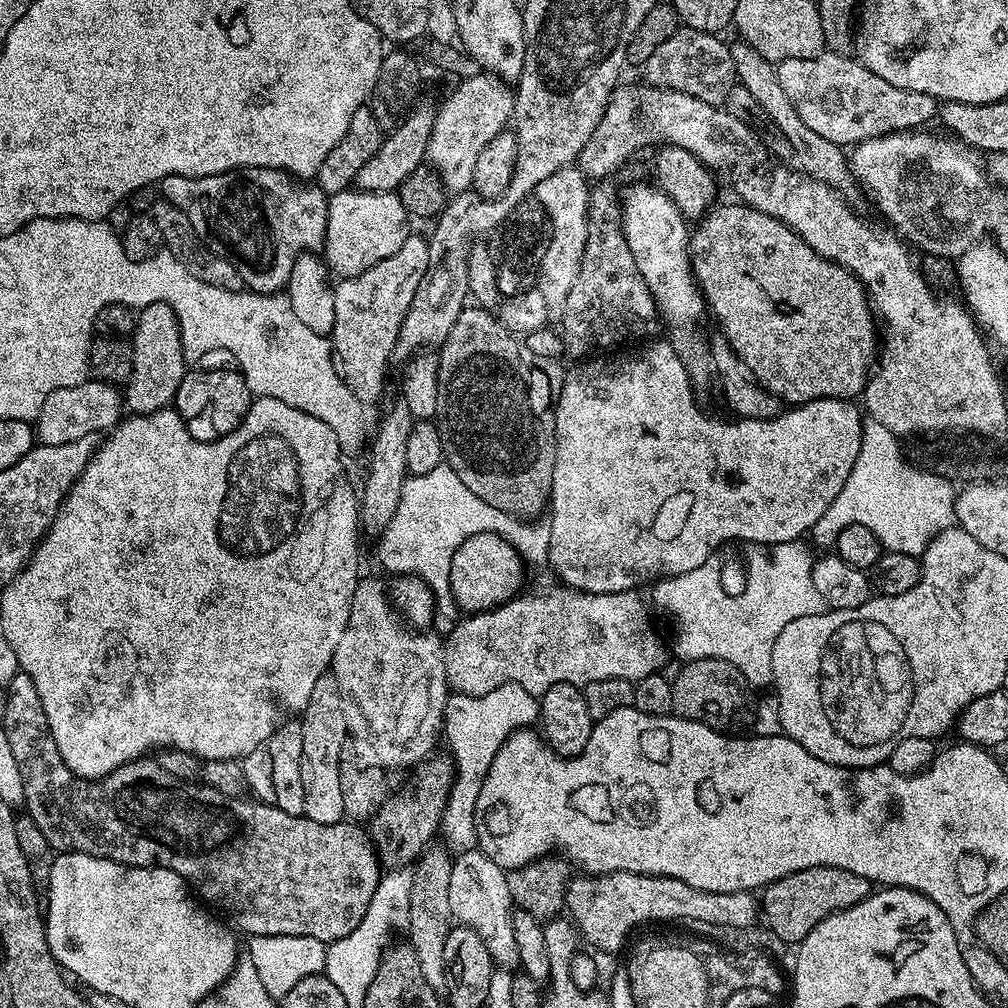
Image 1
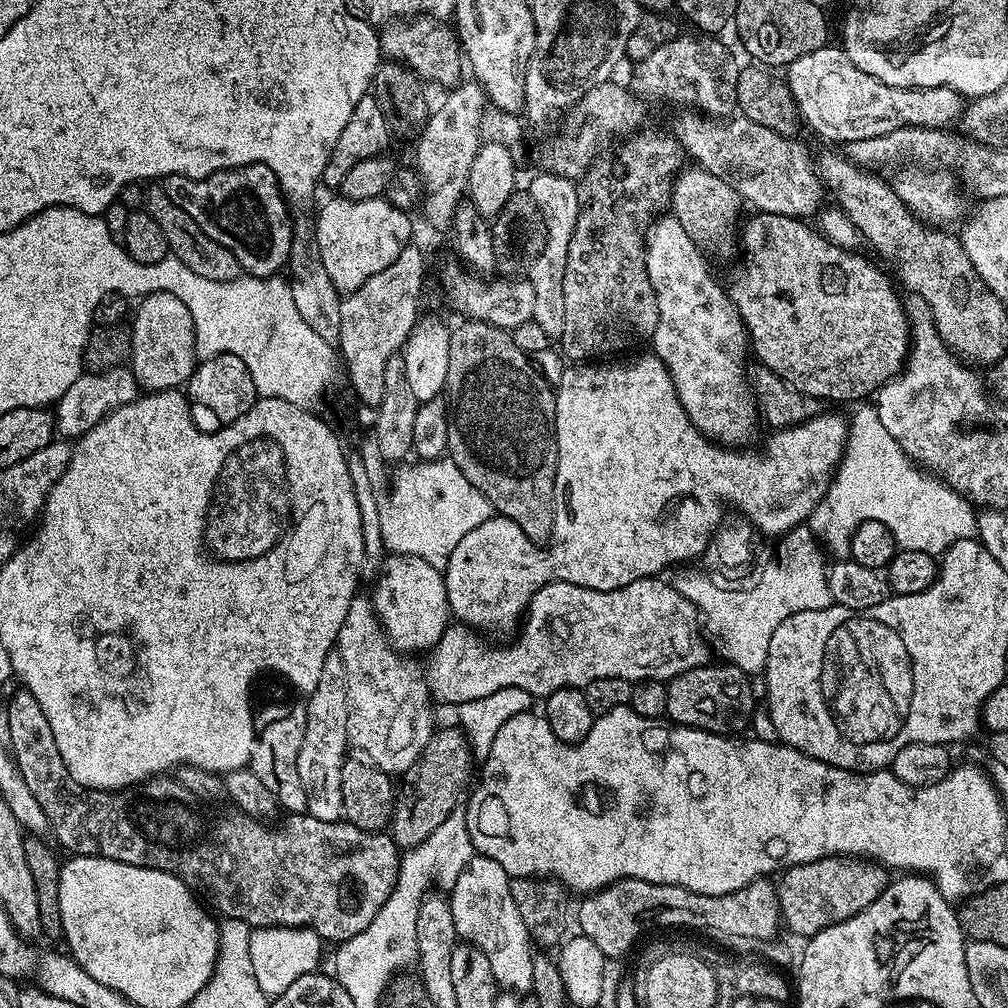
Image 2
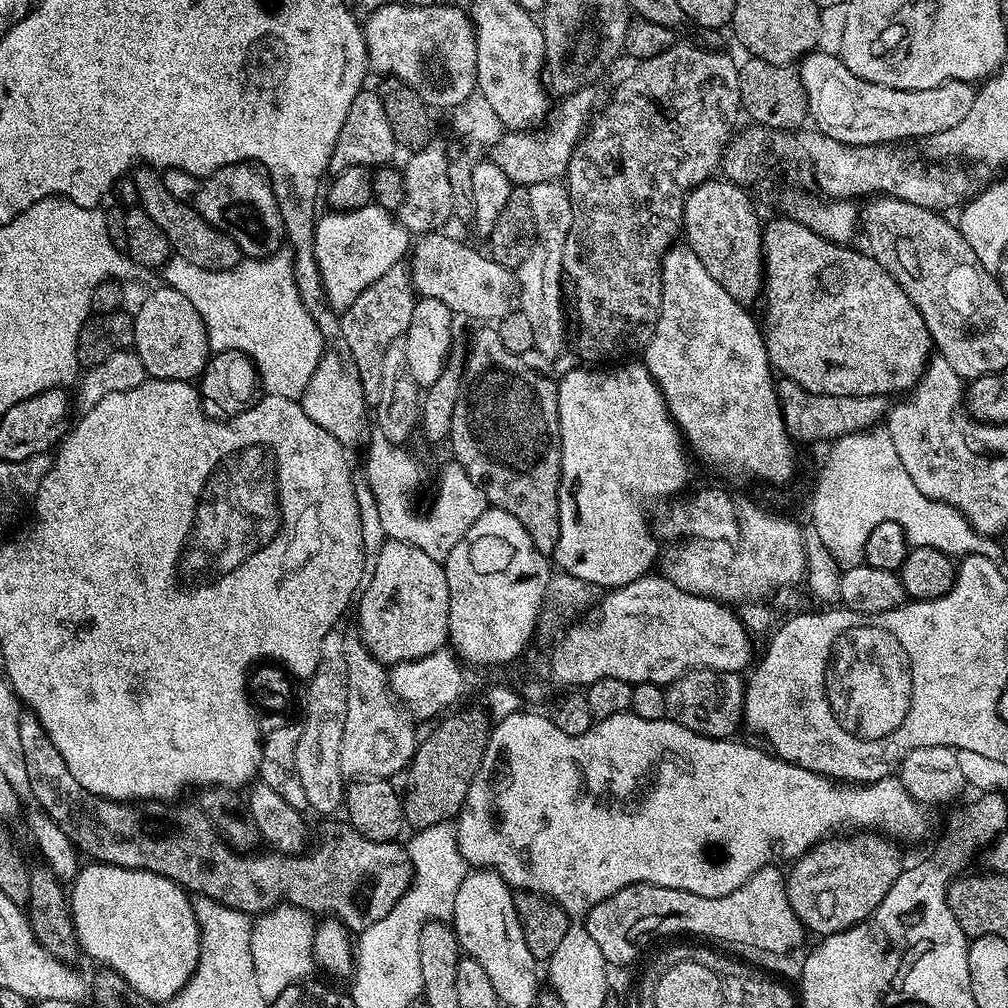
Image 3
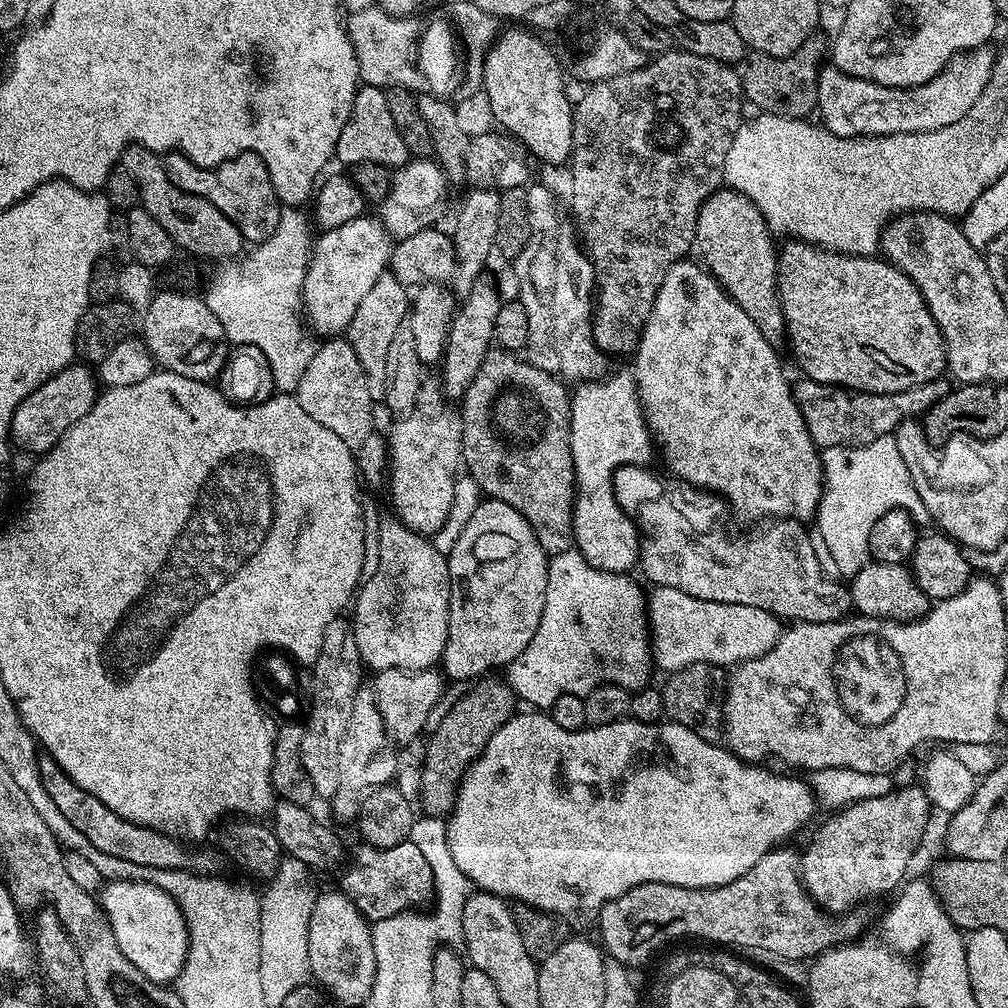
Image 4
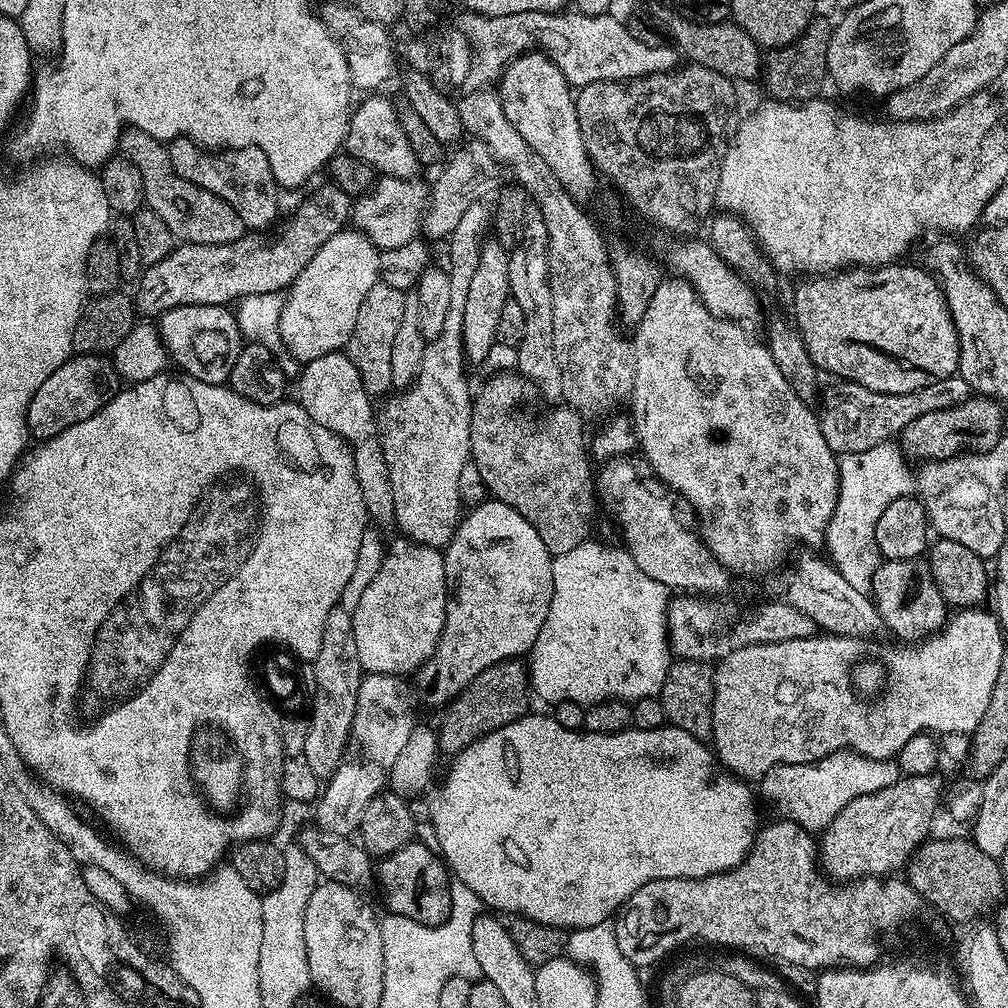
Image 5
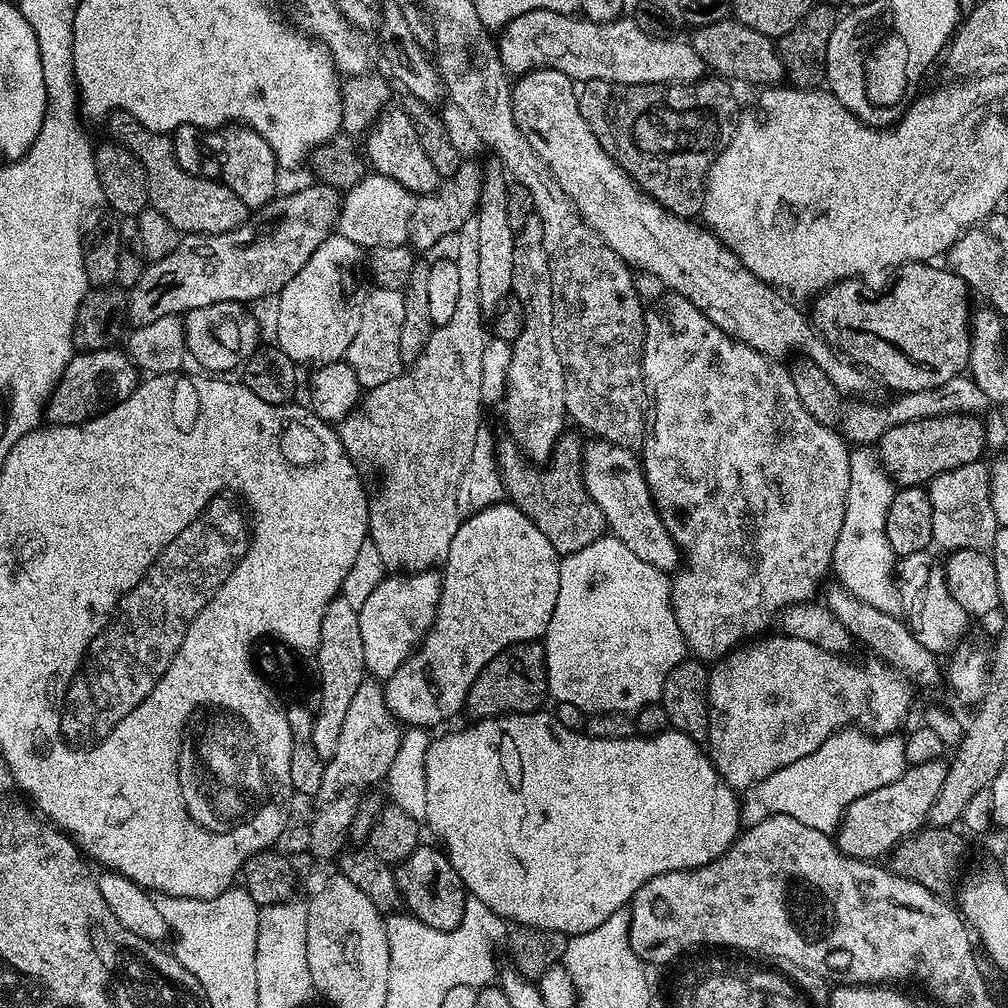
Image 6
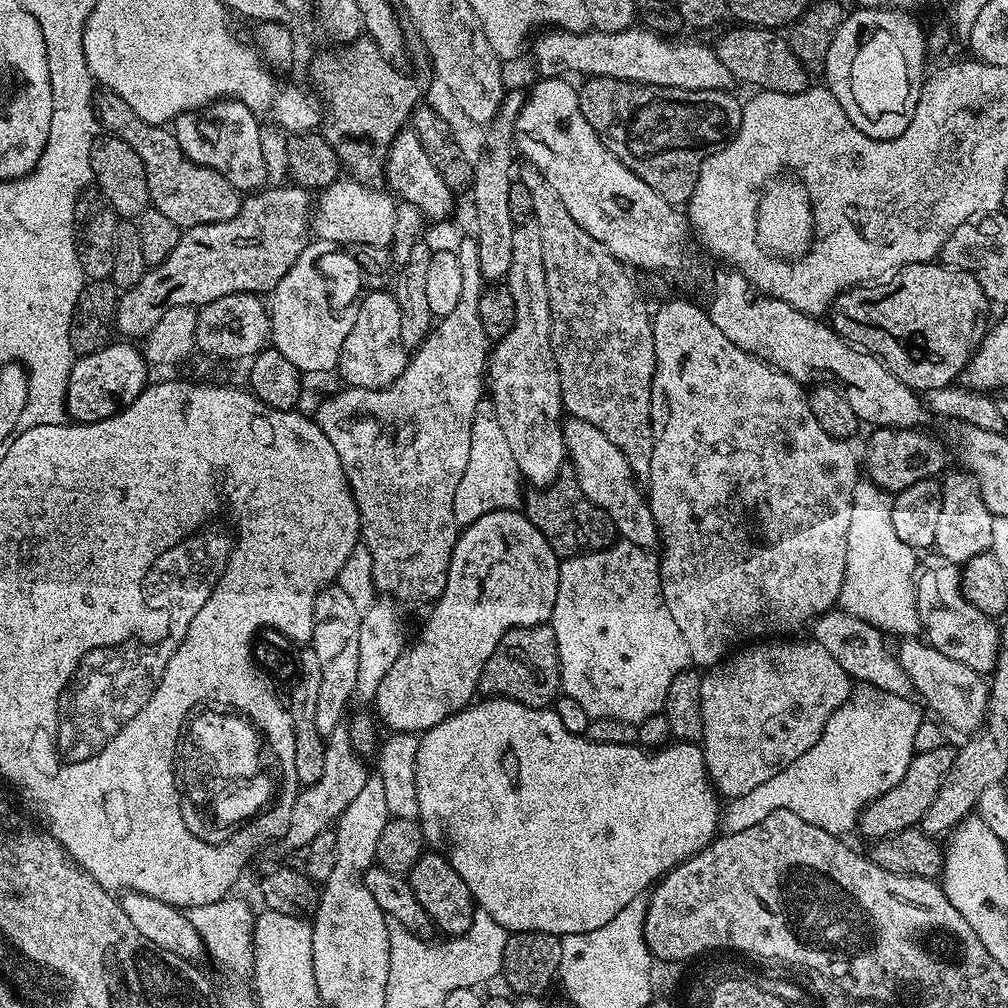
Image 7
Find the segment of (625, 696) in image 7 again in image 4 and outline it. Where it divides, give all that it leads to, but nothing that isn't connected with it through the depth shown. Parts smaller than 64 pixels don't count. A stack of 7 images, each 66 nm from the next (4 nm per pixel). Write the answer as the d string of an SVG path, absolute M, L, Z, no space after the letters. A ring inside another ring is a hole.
M575 550L559 552L559 554L549 559L546 606L542 606L542 622L538 622L538 630L534 630L534 638L530 638L530 646L526 646L526 650L522 650L522 654L518 654L518 658L514 658L512 663L507 665L506 668L506 673L508 672L506 683L512 687L512 691L516 693L523 703L524 700L528 703L525 705L531 706L536 710L548 710L551 709L554 702L558 702L558 698L562 698L562 694L574 694L575 696L584 697L587 692L594 690L600 684L620 684L623 688L629 690L639 690L649 683L648 675L654 672L654 661L646 611L646 592L643 592L631 580L632 578L631 575L623 572L603 572L598 570L594 566L590 566L590 562L586 562L586 558L581 552Z

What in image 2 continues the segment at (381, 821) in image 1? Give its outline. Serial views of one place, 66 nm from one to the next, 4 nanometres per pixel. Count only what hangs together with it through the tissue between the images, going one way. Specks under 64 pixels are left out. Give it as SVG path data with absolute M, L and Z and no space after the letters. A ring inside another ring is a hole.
M459 727L444 728L441 732L440 729L433 731L424 753L407 770L406 779L412 788L400 788L395 793L390 835L397 848L407 850L426 842L426 838L430 838L430 834L434 834L434 830L438 830L438 826L446 822L446 817L461 803L473 779L472 763L474 760L470 755L467 739Z

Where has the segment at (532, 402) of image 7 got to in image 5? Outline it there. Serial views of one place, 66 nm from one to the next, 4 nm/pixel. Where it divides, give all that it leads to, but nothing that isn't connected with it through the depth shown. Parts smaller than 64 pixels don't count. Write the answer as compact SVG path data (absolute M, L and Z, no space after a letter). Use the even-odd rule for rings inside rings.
M539 210L529 211L526 230L522 242L511 249L510 262L511 299L522 306L526 314L526 334L520 347L515 349L515 367L520 375L536 385L541 397L559 401L562 396L562 374L558 370L558 358L554 354L554 310L550 294L550 274L548 273L548 231Z

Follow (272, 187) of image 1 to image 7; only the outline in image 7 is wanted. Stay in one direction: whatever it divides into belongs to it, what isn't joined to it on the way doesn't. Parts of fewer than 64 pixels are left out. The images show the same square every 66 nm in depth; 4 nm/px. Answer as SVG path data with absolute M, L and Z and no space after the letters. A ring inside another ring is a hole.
M223 99L207 108L184 112L174 121L174 131L182 154L198 166L218 170L222 178L232 183L241 194L252 194L265 187L268 164L264 161L264 140L260 137L260 124L256 113L251 112L240 100Z

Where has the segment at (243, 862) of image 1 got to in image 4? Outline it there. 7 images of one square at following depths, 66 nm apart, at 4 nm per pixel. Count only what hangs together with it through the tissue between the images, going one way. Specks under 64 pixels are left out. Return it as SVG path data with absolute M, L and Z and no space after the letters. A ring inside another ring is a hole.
M41 755L38 761L40 780L44 783L46 794L50 794L50 798L54 798L54 806L58 806L58 810L62 810L66 822L70 822L70 826L74 826L74 830L78 830L78 834L86 836L86 842L90 842L90 846L102 850L102 854L110 854L114 858L122 858L126 862L134 862L138 866L150 866L158 870L199 869L196 867L200 864L200 856L188 849L191 847L185 846L176 837L168 836L165 832L156 832L152 828L124 820L118 814L114 814L114 810L110 810L110 806L98 802L98 798L94 798L94 794L82 790L82 786L75 784L60 769L58 762L52 760L51 756ZM410 839L390 849L360 846L352 856L352 865L346 868L343 869L343 891L369 922L394 918L394 914L420 910L433 903L437 873L432 873L434 865L426 862L422 850Z

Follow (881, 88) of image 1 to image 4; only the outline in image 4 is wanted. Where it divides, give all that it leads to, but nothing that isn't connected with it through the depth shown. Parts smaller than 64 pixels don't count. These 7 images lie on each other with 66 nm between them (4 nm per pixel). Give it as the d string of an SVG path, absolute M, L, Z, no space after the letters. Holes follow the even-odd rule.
M991 47L969 48L947 64L934 78L913 88L887 88L862 78L839 72L835 66L824 66L818 78L816 107L823 127L836 136L889 136L899 132L942 130L950 122L958 122L992 77L994 52Z

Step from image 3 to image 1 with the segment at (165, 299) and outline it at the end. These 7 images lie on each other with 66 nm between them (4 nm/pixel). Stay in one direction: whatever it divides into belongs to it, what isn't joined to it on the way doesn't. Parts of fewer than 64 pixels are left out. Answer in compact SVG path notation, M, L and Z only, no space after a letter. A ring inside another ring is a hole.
M151 304L139 309L130 343L134 354L134 370L122 392L127 411L143 414L169 407L176 399L176 391L186 371L180 323L176 321L174 310L165 304Z

